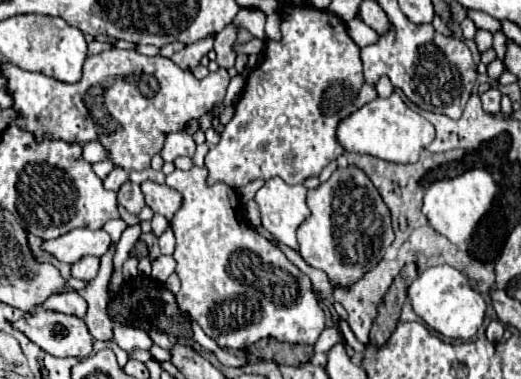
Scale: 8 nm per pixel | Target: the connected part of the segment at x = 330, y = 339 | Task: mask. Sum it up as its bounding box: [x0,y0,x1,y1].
[315,327,343,363]

